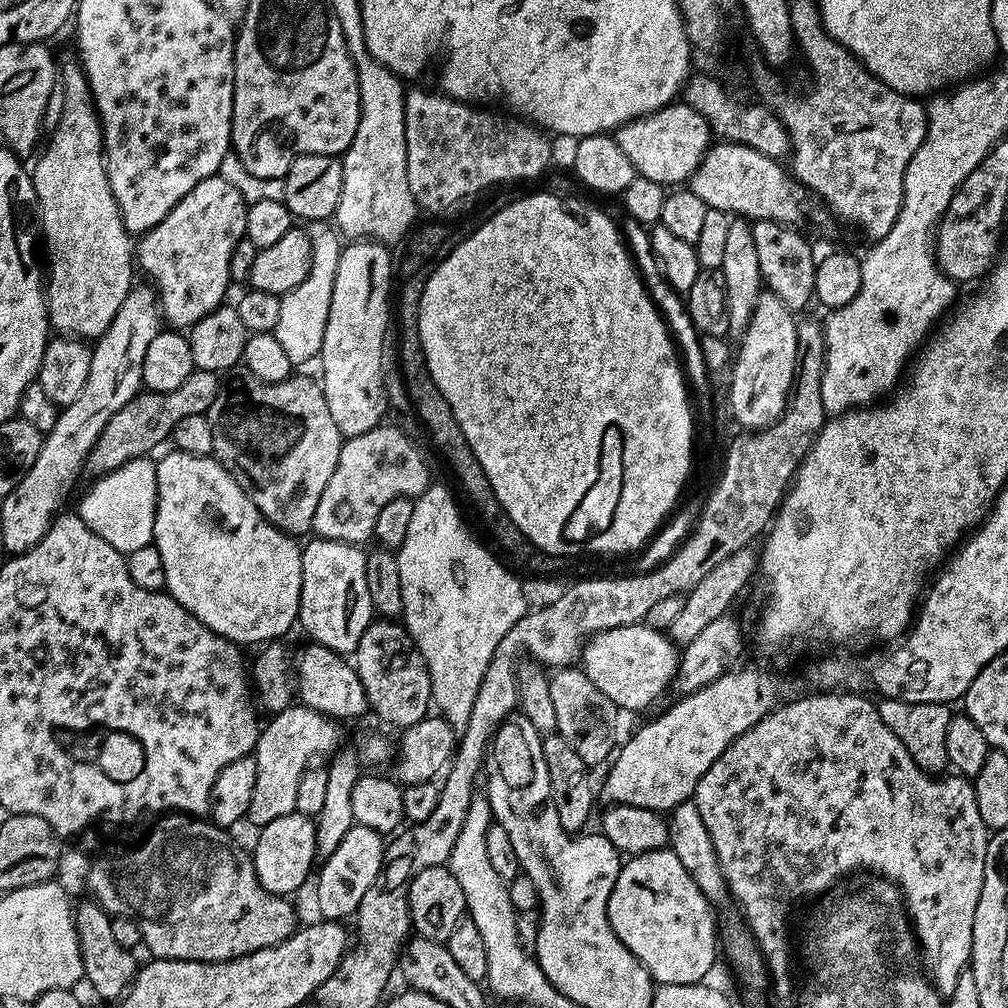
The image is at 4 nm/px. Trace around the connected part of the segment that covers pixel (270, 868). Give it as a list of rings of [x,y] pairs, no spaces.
[[[294,811],[282,818],[274,818],[274,822],[263,825],[259,832],[260,837],[257,838],[256,845],[250,848],[258,882],[262,882],[267,892],[287,897],[292,894],[288,892],[298,891],[307,882],[308,875],[309,880],[313,875],[314,865],[318,860],[315,842],[316,821],[311,816],[304,816]]]

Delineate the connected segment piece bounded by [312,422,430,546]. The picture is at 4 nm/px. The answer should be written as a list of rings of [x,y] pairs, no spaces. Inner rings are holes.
[[[385,422],[379,428],[366,430],[366,434],[349,436],[341,443],[338,466],[318,498],[318,510],[314,510],[312,532],[321,540],[341,540],[347,544],[363,545],[363,540],[373,539],[374,522],[378,510],[399,496],[415,498],[429,486],[428,464],[420,452],[408,441],[400,428],[391,428]]]

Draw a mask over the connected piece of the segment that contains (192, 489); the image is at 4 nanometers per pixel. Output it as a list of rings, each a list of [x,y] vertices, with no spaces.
[[[171,450],[165,454],[161,460],[155,461],[156,466],[156,521],[154,522],[154,534],[152,539],[155,543],[158,554],[162,554],[162,567],[166,570],[166,591],[179,602],[179,604],[198,622],[202,622],[210,630],[214,630],[218,635],[225,636],[237,646],[244,644],[256,644],[263,646],[269,642],[279,641],[280,636],[284,636],[291,630],[292,624],[297,623],[300,615],[300,595],[302,594],[302,558],[300,557],[302,548],[293,537],[264,519],[263,514],[250,502],[250,498],[234,482],[234,478],[220,465],[219,460],[212,456],[199,456],[198,454],[186,454],[179,450]]]

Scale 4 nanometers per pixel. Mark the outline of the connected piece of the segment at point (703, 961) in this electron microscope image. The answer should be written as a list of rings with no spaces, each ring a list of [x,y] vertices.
[[[659,848],[653,852],[643,852],[637,856],[625,859],[620,865],[620,873],[618,874],[618,882],[614,882],[614,890],[610,894],[610,898],[606,901],[608,910],[608,921],[614,930],[614,934],[618,934],[618,938],[624,943],[631,952],[635,954],[642,962],[642,966],[653,978],[657,985],[661,984],[698,984],[705,979],[704,976],[716,964],[716,948],[718,952],[718,916],[714,913],[713,905],[702,894],[702,890],[698,886],[698,882],[694,882],[694,878],[690,878],[690,874],[686,874],[686,866],[682,866],[682,862],[678,862],[678,854],[674,854],[671,848]]]

